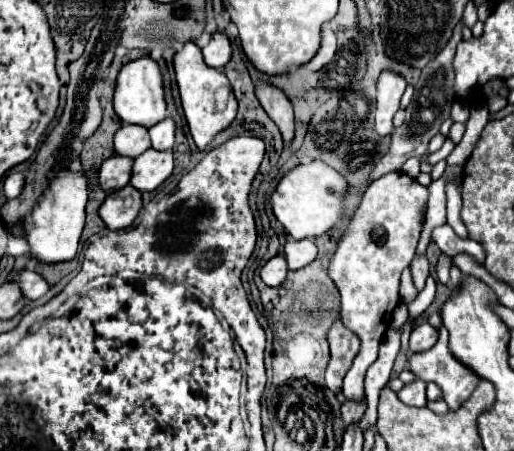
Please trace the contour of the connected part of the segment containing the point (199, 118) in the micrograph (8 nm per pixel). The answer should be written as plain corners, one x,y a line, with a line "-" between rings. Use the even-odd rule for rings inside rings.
186,43
184,49
174,55
174,69
176,69
176,81
178,81
180,99
182,99
182,107
184,107
184,115
186,115
190,133
192,133
198,149
204,151
212,143
212,139
236,119
236,109
238,109
236,95
230,87
228,77
224,77
222,71
212,69
210,65
204,63
202,51
196,43
-
216,93
228,93
226,107
218,107

